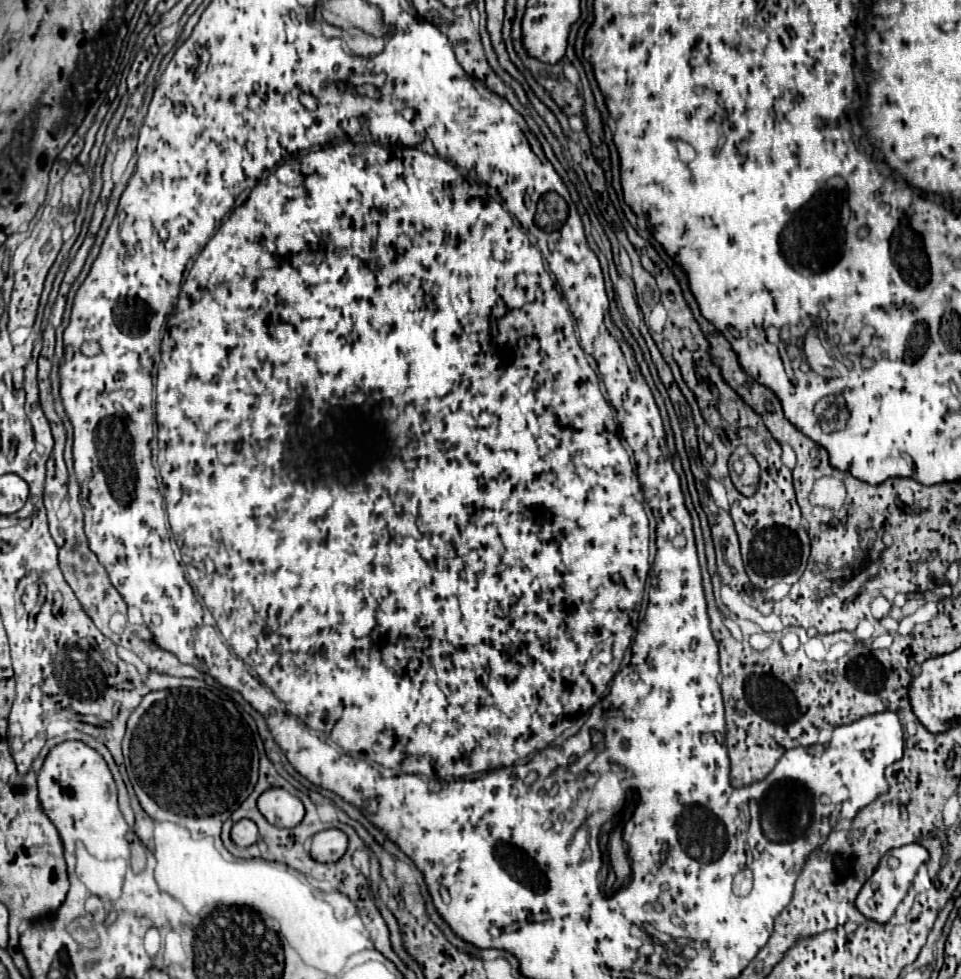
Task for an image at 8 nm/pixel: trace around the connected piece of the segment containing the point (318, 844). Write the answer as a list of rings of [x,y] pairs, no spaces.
[[[327,829],[313,837],[311,857],[319,863],[333,863],[347,851],[347,835],[339,829]]]

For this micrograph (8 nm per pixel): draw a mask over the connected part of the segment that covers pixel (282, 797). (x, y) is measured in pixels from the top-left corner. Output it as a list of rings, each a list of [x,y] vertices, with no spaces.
[[[267,789],[257,799],[259,813],[275,827],[295,827],[303,821],[303,803],[285,789]]]

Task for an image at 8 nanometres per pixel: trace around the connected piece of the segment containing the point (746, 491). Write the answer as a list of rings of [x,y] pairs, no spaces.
[[[751,453],[739,457],[739,455],[733,455],[731,461],[739,459],[743,465],[745,465],[745,471],[741,475],[737,475],[731,467],[731,479],[733,479],[733,485],[737,487],[737,491],[745,497],[751,497],[755,491],[757,491],[757,485],[759,485],[759,465],[755,461],[755,457]]]

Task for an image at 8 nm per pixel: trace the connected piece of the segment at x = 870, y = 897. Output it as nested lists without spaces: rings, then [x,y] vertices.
[[[917,843],[899,847],[899,849],[891,849],[889,855],[893,855],[893,857],[899,859],[899,867],[897,867],[895,871],[889,871],[889,867],[885,867],[885,865],[879,867],[879,869],[873,873],[873,877],[871,877],[871,879],[863,885],[863,889],[859,891],[859,899],[855,899],[855,907],[857,907],[867,919],[873,919],[873,921],[877,921],[877,923],[887,923],[887,921],[893,917],[897,905],[899,905],[899,903],[903,901],[903,897],[907,895],[907,889],[909,889],[909,885],[911,885],[911,881],[913,881],[913,877],[915,877],[915,873],[917,873],[917,867],[923,865],[923,863],[927,863],[927,859],[929,859],[929,853],[927,853],[921,845],[917,845]]]

